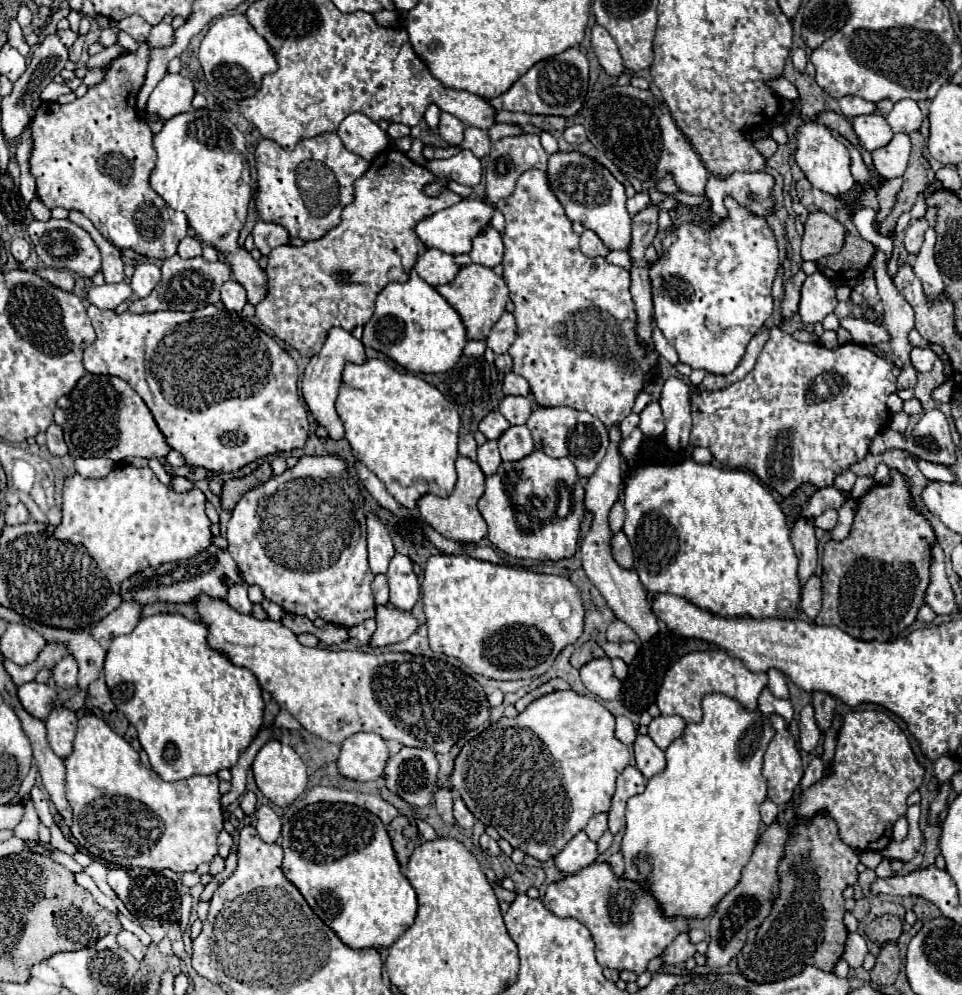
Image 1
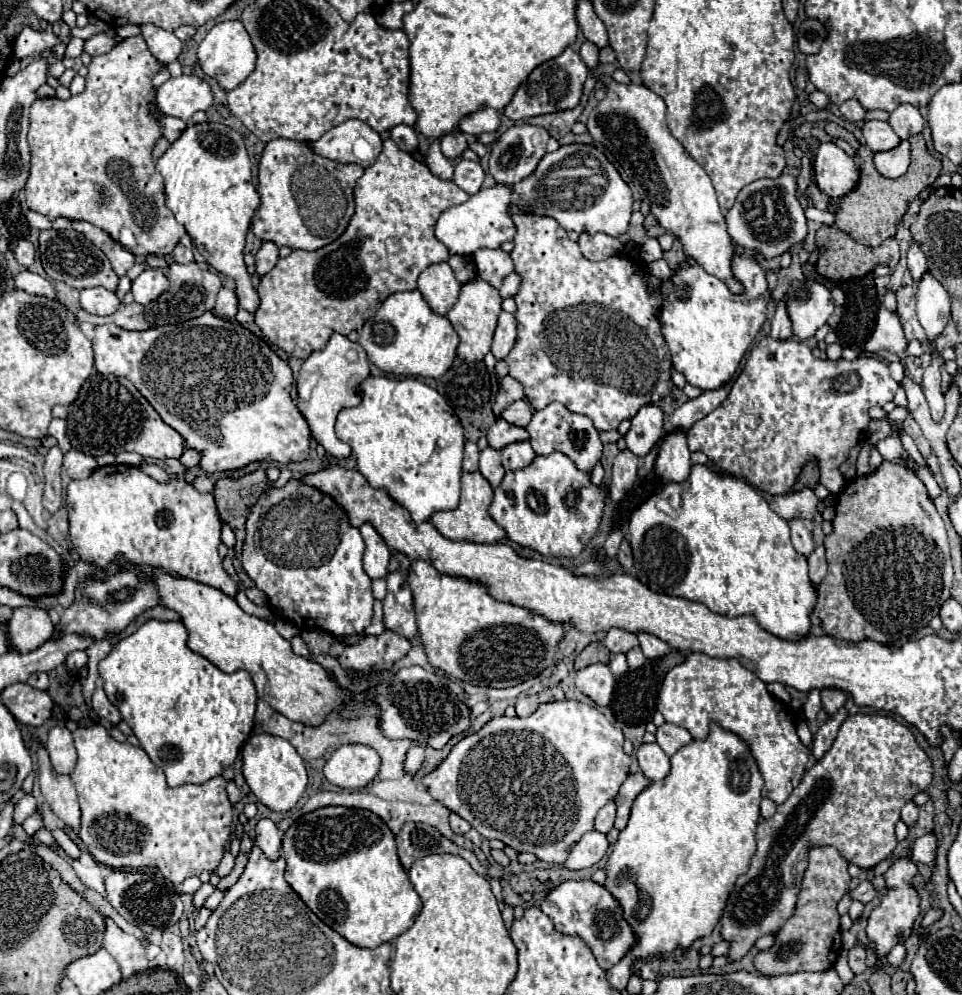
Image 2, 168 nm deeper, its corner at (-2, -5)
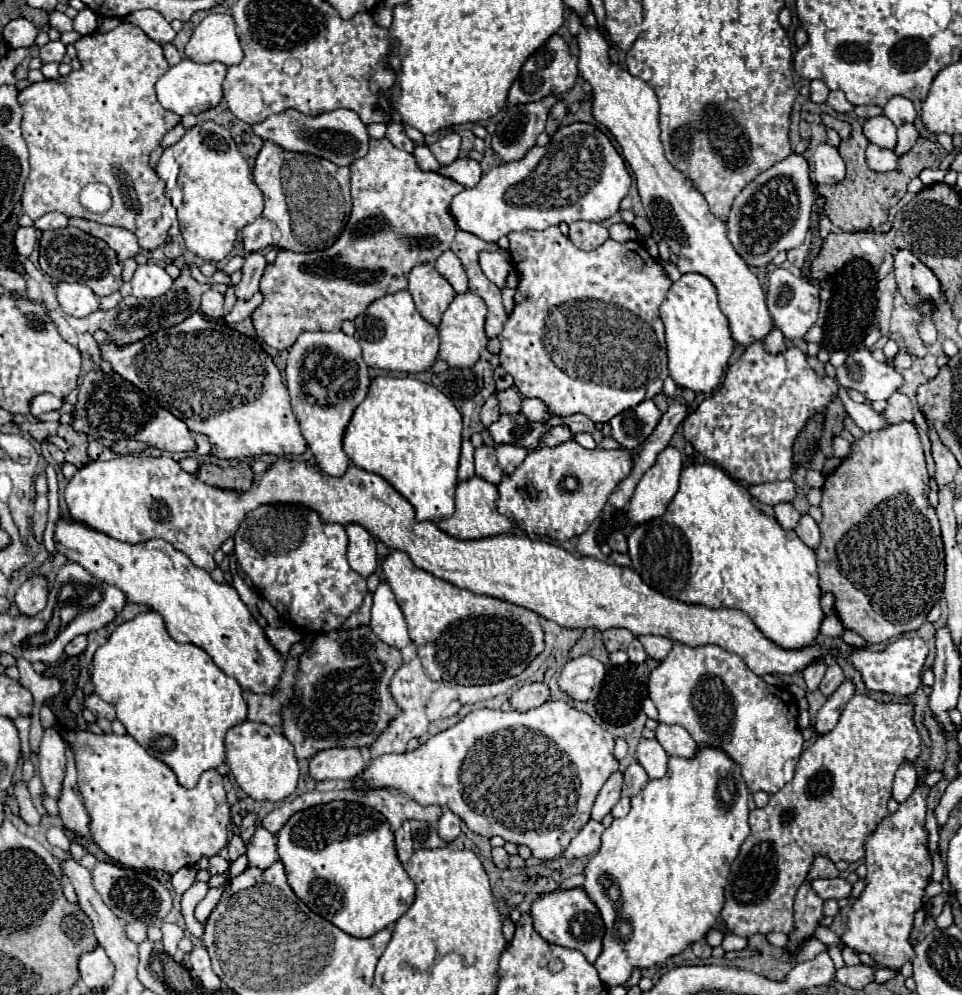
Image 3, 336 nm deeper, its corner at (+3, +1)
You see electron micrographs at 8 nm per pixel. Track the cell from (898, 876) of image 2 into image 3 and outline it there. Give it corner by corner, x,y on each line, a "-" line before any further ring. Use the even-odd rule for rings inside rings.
918,781
916,791
904,803
900,803
898,811
888,813
878,823
876,831
866,835
866,887
850,907
846,923
848,929
842,935
842,941
854,951
868,953
878,965
896,971
900,971
906,961
914,959
914,947
910,943
914,913
924,905
922,897
932,873
928,831
924,827
928,793
930,787
924,781

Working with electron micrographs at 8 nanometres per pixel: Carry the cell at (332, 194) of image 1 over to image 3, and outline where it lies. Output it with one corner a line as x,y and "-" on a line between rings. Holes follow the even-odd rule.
264,141
252,169
254,183
264,193
262,215
242,229
242,243
248,253
264,247
278,247
296,253
310,253
330,247
350,217
350,169
326,159
292,153

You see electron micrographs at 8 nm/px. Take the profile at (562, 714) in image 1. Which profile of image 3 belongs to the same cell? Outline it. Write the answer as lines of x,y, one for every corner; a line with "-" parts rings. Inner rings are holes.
546,701
526,713
476,709
410,753
390,753
370,761
370,765
358,775
358,779
366,783
366,789
354,787
354,791
388,789
404,793
424,807
448,807
476,835
500,835
504,841
530,847
532,855
538,859
554,859
564,853
578,831
590,821
590,811
602,785
614,771
618,771
618,761
612,757
612,749
614,737
596,725
588,713
568,707
564,701

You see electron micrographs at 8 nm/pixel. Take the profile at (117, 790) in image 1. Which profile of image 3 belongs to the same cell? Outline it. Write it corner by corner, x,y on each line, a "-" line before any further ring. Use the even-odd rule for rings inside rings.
82,731
64,733
64,737
72,743
74,749
78,767
78,787
92,819
92,839
108,857
130,869
176,873
182,867
196,865
200,857
212,857
222,847
226,847
230,807
222,787
222,775
216,769
202,773
194,789
184,789
182,785
178,785
174,771
162,761
148,755
146,749
140,747
130,735
94,735

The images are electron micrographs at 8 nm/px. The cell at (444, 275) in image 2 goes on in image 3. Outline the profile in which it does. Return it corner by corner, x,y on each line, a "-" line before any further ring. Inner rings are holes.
430,263
418,265
410,271
408,291
416,303
418,313
432,325
440,323
442,313
456,297
452,285
442,275
438,275

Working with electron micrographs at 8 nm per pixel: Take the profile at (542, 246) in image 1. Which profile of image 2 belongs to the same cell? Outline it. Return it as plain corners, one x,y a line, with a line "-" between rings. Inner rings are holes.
517,205
509,207
509,215
511,215
511,219
515,223
515,229
517,229
517,233
513,237
515,247
511,251
511,259
515,263
515,273
521,277
521,287
519,287
517,295
513,295
513,299
517,303
517,311
515,311
515,319
517,319
517,343
511,349
511,353
505,357
505,361
509,365
509,375
523,385
525,397
533,405
533,409
545,409
549,403
559,401
571,413
587,415
599,431
611,431
611,429
617,429
623,419
633,417
643,405
647,405
647,403
659,403
669,393
669,385
671,385
671,375
669,375
671,353
667,349
667,343
665,343
665,339
661,335
659,321
655,317
655,311
663,303
661,293
651,295
647,291
647,285
641,281
641,275
637,273
637,269
635,269
635,265
633,265
631,259
625,259
621,255
609,257
609,259
599,261
599,263
593,263
593,261
585,259
583,253
579,251
579,245
567,237
567,231
561,225
557,225
557,221
553,221
553,217
525,213

